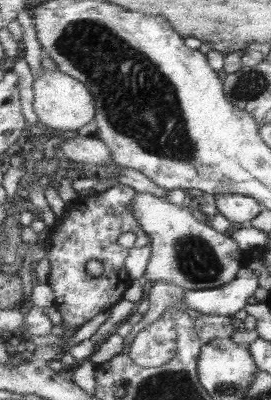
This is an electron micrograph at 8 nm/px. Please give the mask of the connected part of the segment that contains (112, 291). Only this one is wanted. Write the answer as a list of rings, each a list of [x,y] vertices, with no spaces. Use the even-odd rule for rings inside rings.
[[[115,184],[105,192],[93,196],[79,196],[67,203],[67,216],[49,227],[46,248],[50,251],[50,271],[47,282],[56,296],[55,306],[61,314],[64,333],[78,331],[84,323],[92,321],[96,315],[110,311],[124,297],[126,284],[126,260],[130,249],[118,243],[118,237],[128,231],[136,235],[134,246],[146,247],[151,237],[142,229],[133,212],[133,201],[137,191],[129,185]],[[96,259],[102,263],[103,271],[94,277],[86,273],[86,263]]]

